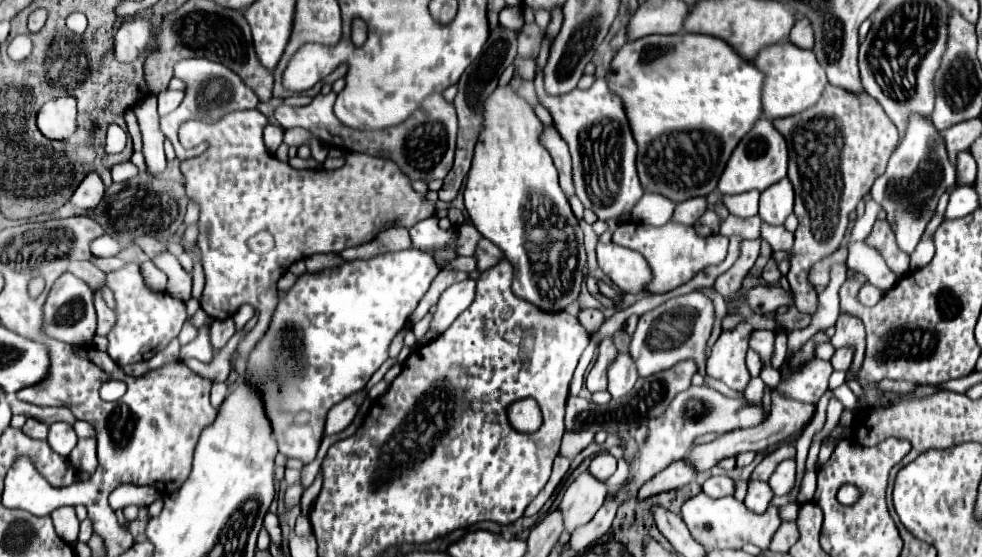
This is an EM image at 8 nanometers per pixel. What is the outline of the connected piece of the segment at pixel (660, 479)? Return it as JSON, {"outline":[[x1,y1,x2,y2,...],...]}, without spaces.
{"outline":[[686,458,676,460,674,464,670,464,670,468,664,468,654,478,650,478,640,488,638,498,648,498,652,494,660,494,660,492,666,492,666,490,680,488,684,484,690,484,694,476,696,476,696,472,694,472,694,468,690,468,690,462]]}

